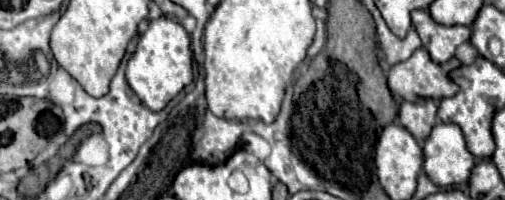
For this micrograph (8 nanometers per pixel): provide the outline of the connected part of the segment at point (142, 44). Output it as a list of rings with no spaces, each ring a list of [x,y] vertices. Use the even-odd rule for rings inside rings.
[[[169,16],[151,20],[145,34],[141,34],[135,54],[127,62],[125,76],[147,108],[163,110],[187,84],[193,82],[193,50],[187,30]]]

